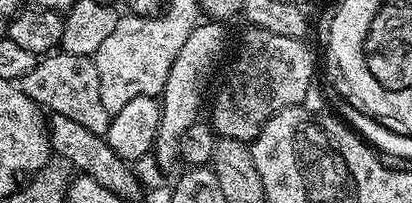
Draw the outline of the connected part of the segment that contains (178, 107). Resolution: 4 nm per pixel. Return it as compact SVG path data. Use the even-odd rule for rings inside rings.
M205 20L194 28L191 36L187 36L183 43L183 48L179 48L179 56L175 56L175 64L171 64L171 72L167 76L165 91L159 95L161 119L157 144L151 153L157 157L157 165L166 172L172 171L173 165L178 165L181 156L179 144L183 140L183 132L187 132L187 128L191 128L191 124L198 121L200 114L197 113L201 110L201 101L204 98L206 101L207 91L210 89L209 77L212 76L217 61L226 57L225 30L221 26L224 25L220 21Z

